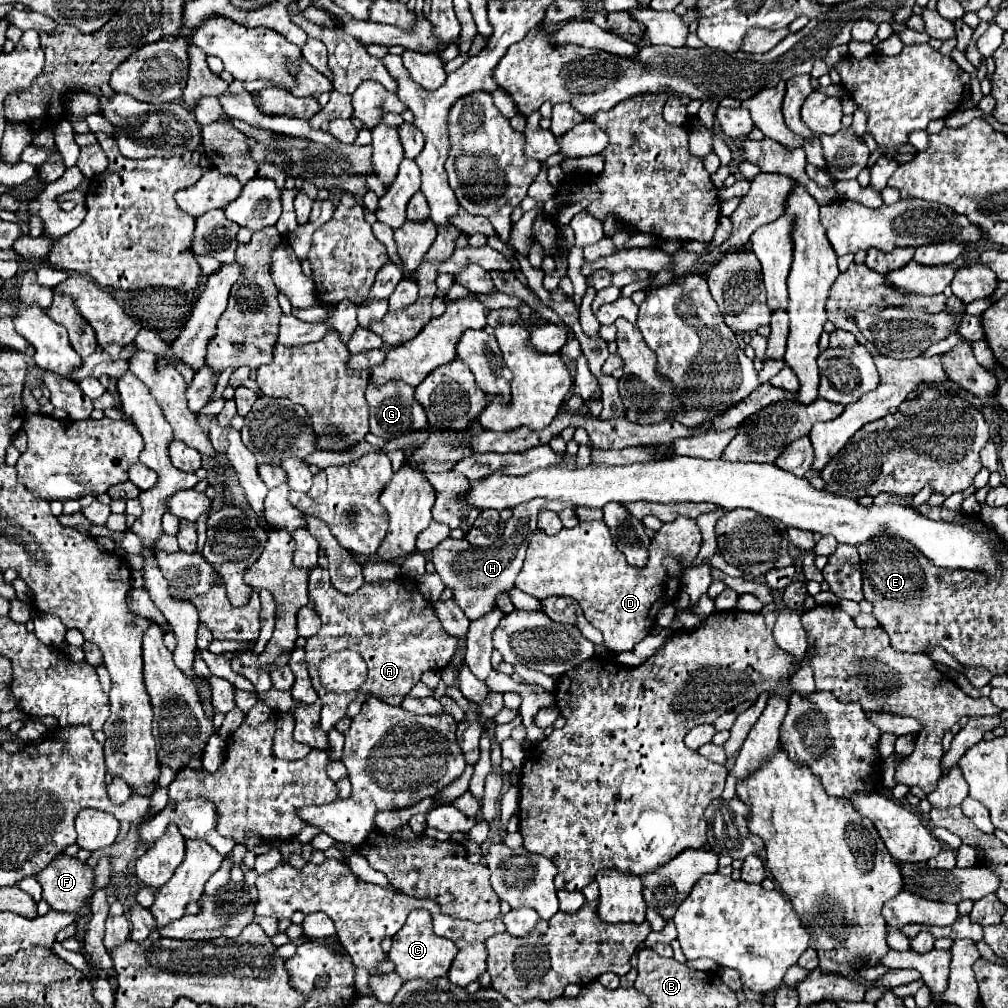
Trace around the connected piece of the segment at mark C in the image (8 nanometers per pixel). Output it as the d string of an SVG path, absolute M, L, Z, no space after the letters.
M425 909L413 911L405 925L393 935L393 947L389 951L389 959L397 965L397 973L403 977L403 981L423 977L423 979L435 979L449 973L449 967L457 955L457 947L451 939L437 937L433 933L433 919L431 913Z

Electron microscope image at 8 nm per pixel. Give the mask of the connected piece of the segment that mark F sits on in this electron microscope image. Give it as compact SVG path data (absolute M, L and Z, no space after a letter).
M61 853L45 871L37 873L37 881L41 883L43 899L51 909L77 913L91 895L93 871L77 857Z

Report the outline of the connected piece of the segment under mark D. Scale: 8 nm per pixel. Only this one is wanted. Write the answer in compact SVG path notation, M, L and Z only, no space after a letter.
M689 517L663 523L651 543L649 561L643 569L631 567L625 561L625 555L615 547L605 521L579 523L573 529L561 529L553 537L537 529L531 535L515 587L537 599L571 595L581 605L587 621L603 633L611 653L631 651L655 627L657 611L665 603L675 601L681 588L681 567L691 567L699 549L701 531L697 521Z

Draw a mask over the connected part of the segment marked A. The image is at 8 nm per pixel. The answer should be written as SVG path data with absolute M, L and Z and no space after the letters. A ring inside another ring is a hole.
M315 567L311 571L309 597L315 603L315 611L319 613L323 627L319 629L319 633L307 639L305 653L307 653L307 668L311 682L323 703L321 709L323 731L333 729L335 723L345 717L347 705L355 697L407 695L411 687L421 679L421 673L429 669L441 671L443 667L449 665L453 653L457 651L459 639L445 633L441 621L435 615L433 605L421 595L415 583L403 583L403 581L411 581L411 579L401 579L401 583L399 579L365 583L361 591L355 591L353 595L345 595L331 585L327 569ZM355 651L363 651L363 659L367 661L367 665L361 659L361 655ZM367 667L369 667L369 675L367 675Z

